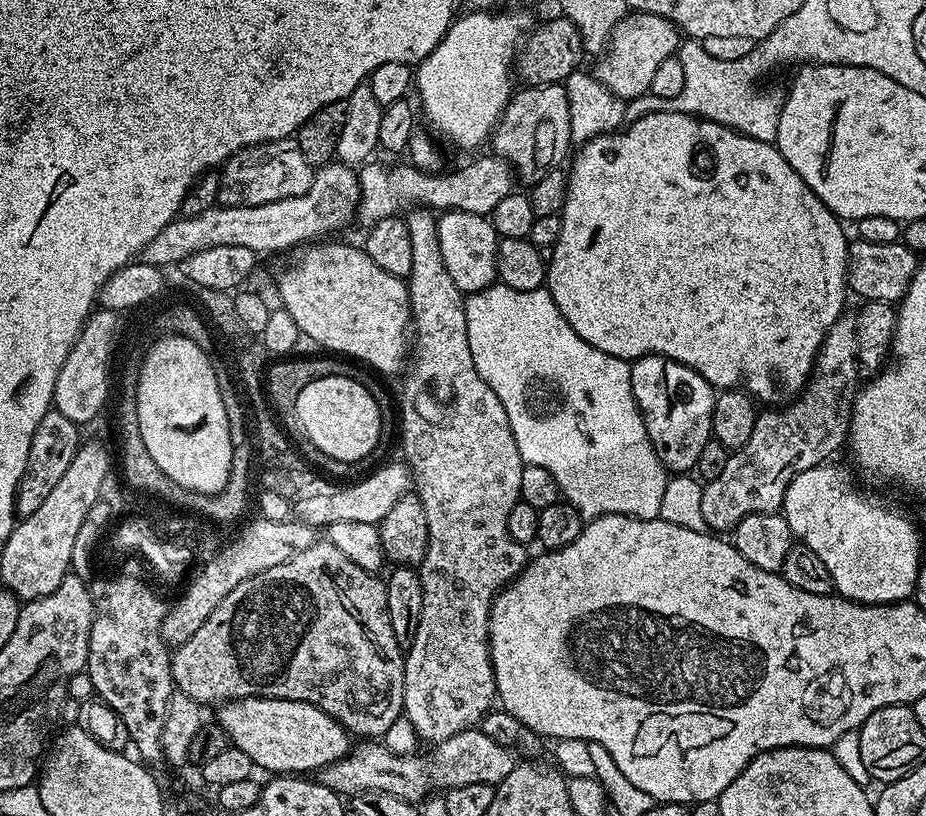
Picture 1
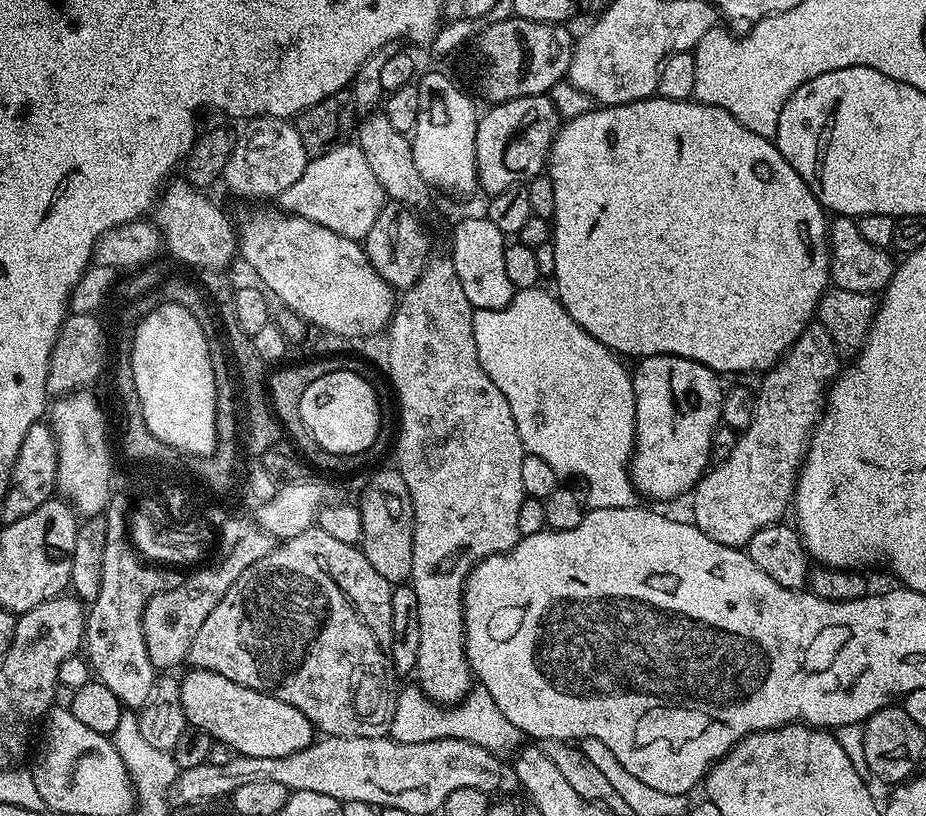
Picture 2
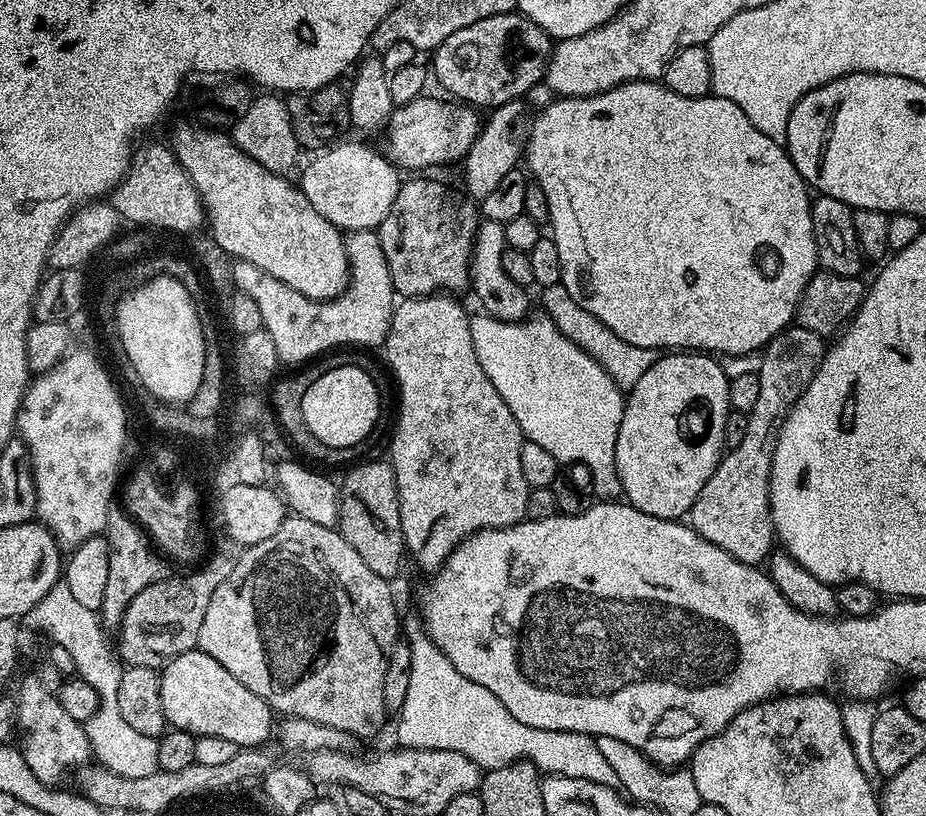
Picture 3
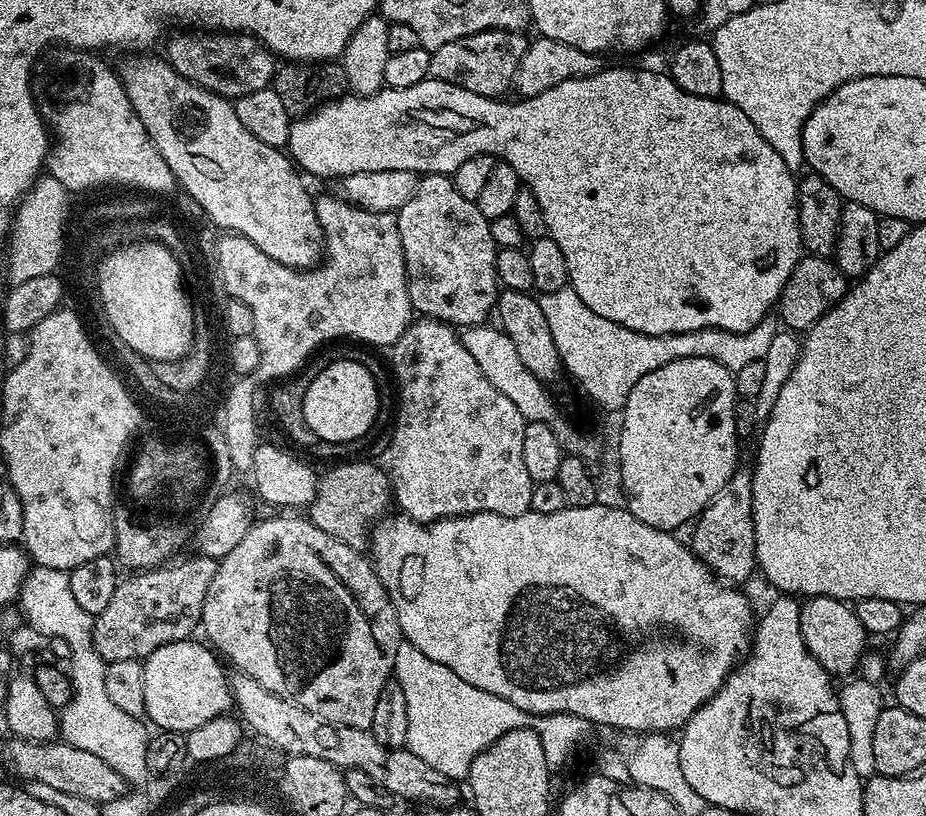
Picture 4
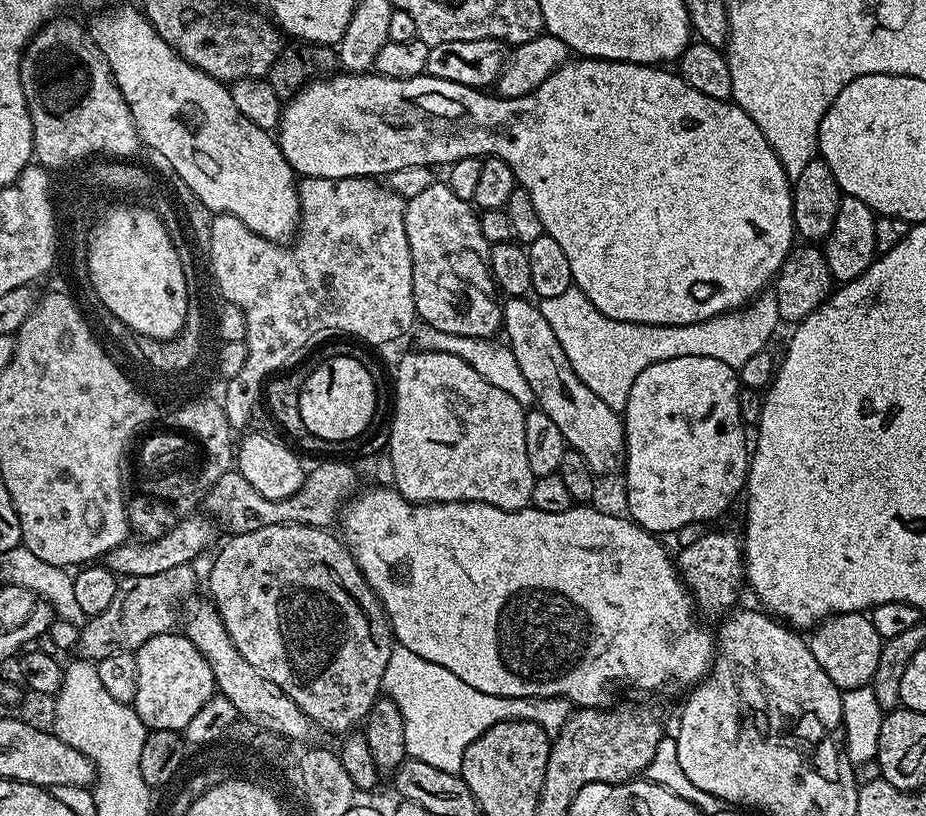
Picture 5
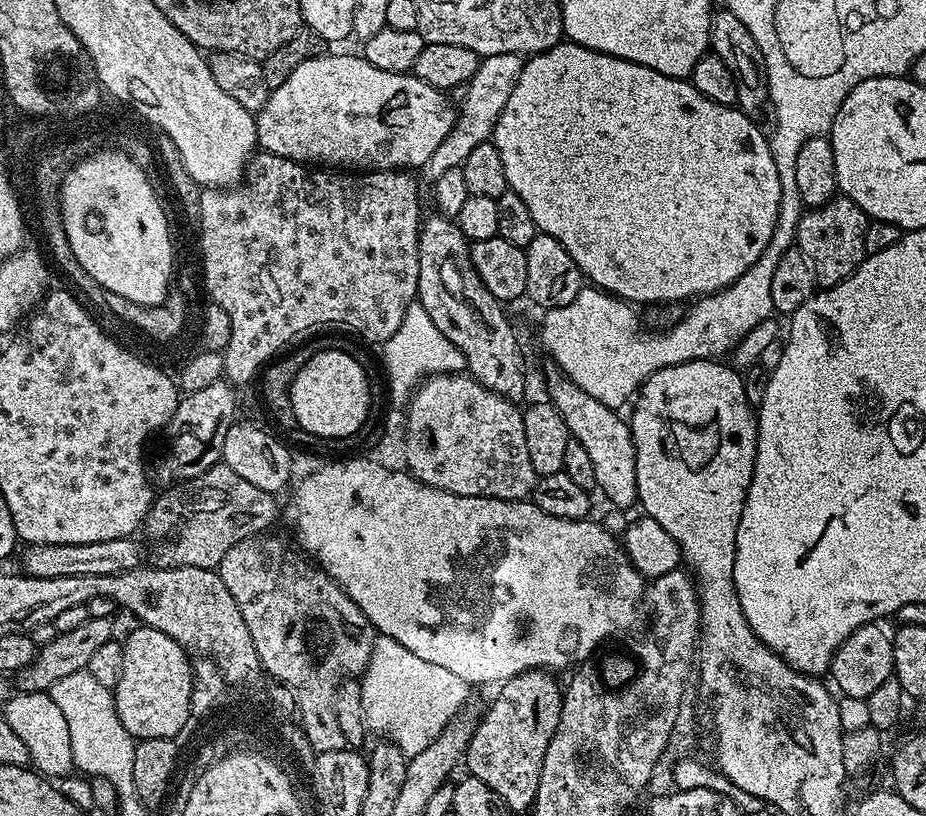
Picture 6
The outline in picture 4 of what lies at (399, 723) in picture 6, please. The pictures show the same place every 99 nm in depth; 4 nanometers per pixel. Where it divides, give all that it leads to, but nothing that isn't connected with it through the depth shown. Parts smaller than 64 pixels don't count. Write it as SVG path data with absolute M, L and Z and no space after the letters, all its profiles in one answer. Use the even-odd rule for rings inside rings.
M407 642L398 646L393 673L406 694L406 714L410 714L406 748L451 781L463 781L470 770L470 762L474 762L477 754L485 752L510 730L529 728L538 733L542 738L542 750L546 750L546 762L552 770L567 762L568 755L590 731L588 721L577 716L565 712L535 716L514 706L514 702L506 702L506 698L498 698L498 694L478 690L478 686L462 682L454 670L442 666L442 662L434 662L434 658L426 658L422 650Z

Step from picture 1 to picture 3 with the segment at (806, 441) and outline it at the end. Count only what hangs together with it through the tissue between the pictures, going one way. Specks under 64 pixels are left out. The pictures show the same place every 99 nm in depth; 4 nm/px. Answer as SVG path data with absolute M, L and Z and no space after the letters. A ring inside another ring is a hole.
M789 326L774 338L768 347L763 349L761 368L759 370L758 403L754 410L747 413L748 425L746 434L738 446L727 449L720 457L720 464L710 474L710 482L702 486L702 494L694 502L690 513L690 527L706 542L726 550L738 562L760 566L767 561L774 548L774 529L772 527L772 511L770 510L770 474L772 473L772 455L776 445L776 435L788 411L796 405L796 400L806 390L806 386L814 378L816 367L822 362L826 351L825 337L814 334L814 330L806 330L799 326Z

